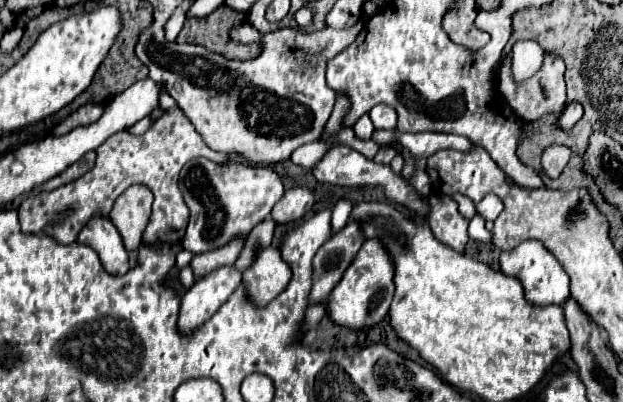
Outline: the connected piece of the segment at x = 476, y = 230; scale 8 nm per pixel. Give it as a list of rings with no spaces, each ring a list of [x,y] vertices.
[[[474,215],[472,221],[470,221],[470,227],[468,227],[468,235],[476,241],[486,241],[490,243],[492,241],[492,235],[488,233],[488,229],[484,227],[484,219],[480,215]]]

